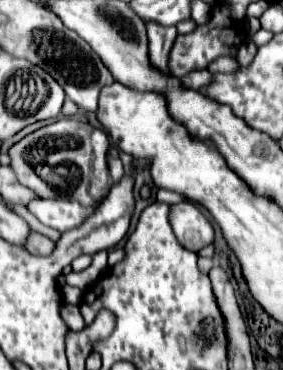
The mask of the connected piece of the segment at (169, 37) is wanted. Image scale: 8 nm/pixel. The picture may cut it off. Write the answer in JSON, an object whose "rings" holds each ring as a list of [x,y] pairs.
{"rings":[[[147,22],[147,34],[149,34],[151,64],[163,72],[169,72],[167,58],[169,58],[169,50],[173,46],[173,40],[177,38],[177,28],[161,26],[157,22]]]}

